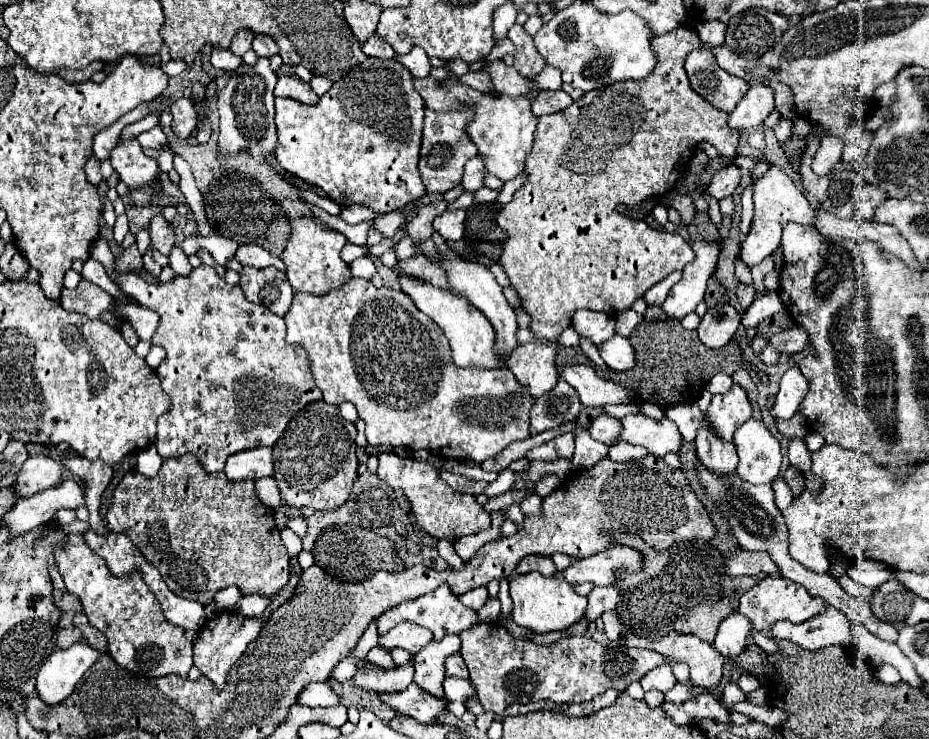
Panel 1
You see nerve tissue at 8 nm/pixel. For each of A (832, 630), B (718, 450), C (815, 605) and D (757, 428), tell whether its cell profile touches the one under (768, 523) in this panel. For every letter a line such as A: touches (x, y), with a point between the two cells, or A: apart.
A: touches (840, 611)
B: touches (716, 473)
C: touches (805, 589)
D: touches (748, 482)

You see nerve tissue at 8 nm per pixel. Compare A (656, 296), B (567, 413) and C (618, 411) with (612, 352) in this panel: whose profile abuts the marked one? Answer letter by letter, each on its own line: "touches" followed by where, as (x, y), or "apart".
A: apart
B: apart
C: apart

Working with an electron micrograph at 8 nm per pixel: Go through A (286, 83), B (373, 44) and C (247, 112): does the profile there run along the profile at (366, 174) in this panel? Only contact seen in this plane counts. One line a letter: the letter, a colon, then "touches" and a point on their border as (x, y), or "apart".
A: touches (298, 101)
B: touches (381, 58)
C: touches (274, 125)

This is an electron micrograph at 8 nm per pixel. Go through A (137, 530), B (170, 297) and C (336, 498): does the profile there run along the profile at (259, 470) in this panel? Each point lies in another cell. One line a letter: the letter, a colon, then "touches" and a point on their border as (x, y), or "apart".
A: touches (237, 479)
B: touches (242, 450)
C: touches (273, 461)

